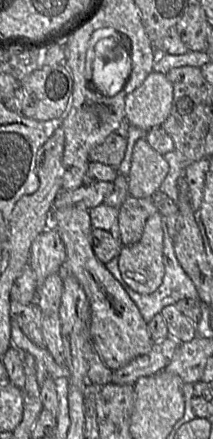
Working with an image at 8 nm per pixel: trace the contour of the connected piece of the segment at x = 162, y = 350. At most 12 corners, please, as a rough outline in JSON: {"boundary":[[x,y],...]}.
{"boundary":[[171,336],[114,370],[111,384],[132,385],[163,371],[180,344]]}

